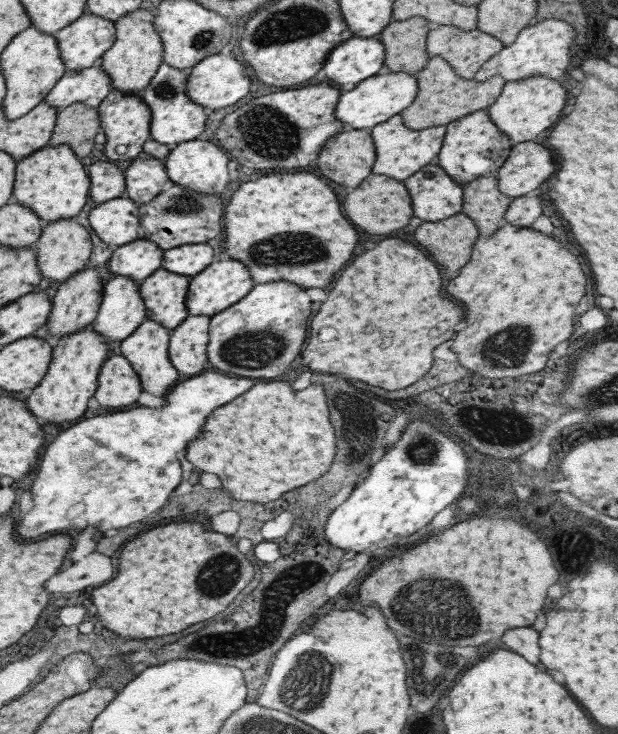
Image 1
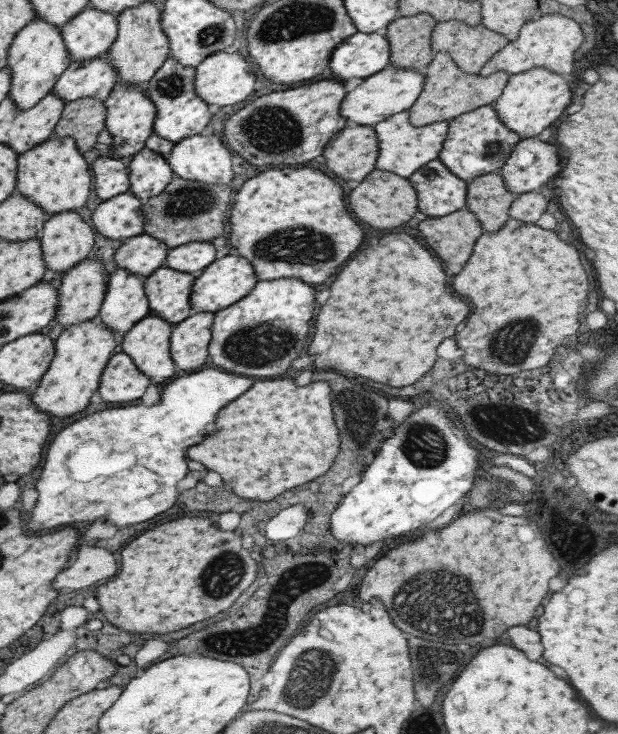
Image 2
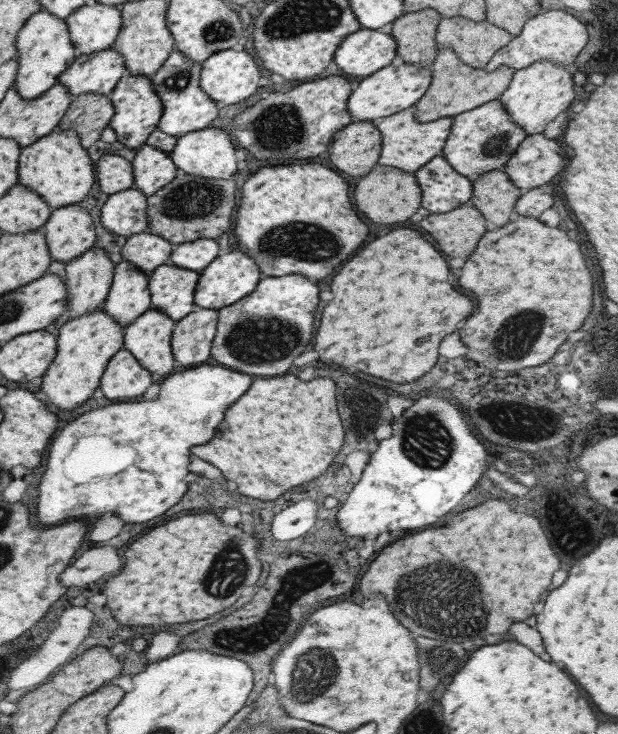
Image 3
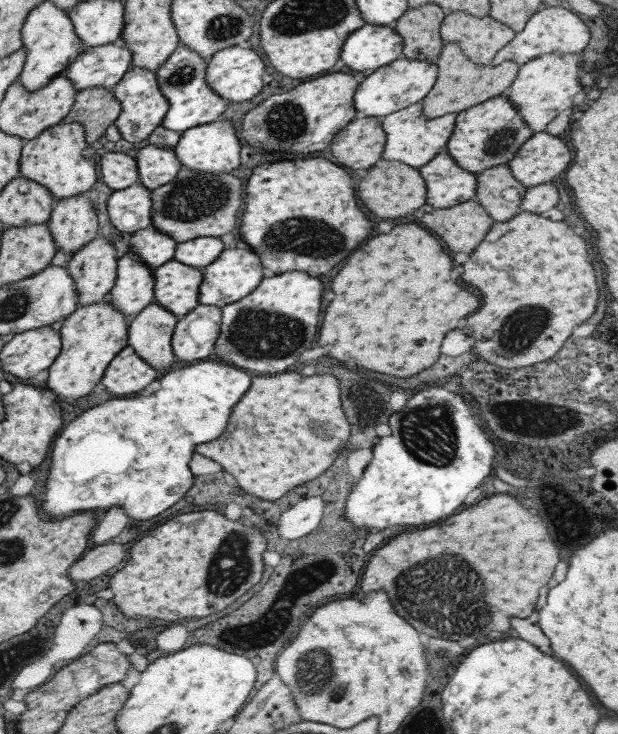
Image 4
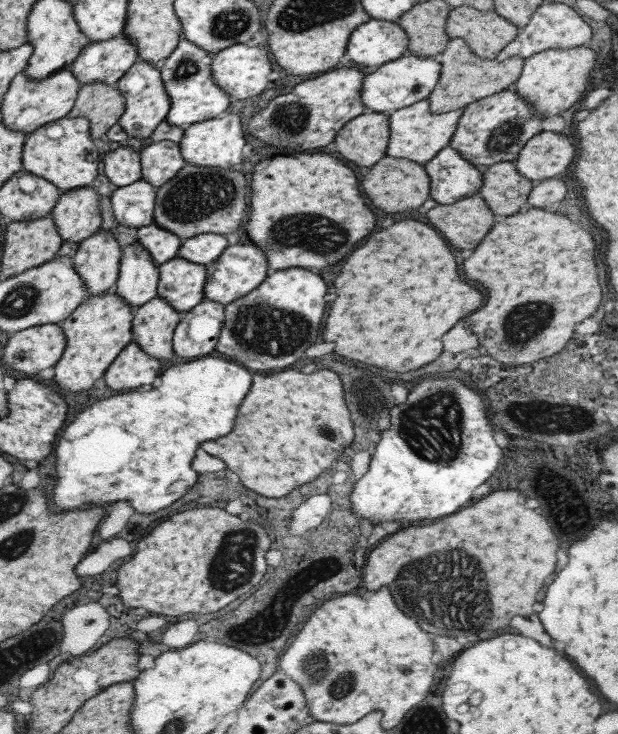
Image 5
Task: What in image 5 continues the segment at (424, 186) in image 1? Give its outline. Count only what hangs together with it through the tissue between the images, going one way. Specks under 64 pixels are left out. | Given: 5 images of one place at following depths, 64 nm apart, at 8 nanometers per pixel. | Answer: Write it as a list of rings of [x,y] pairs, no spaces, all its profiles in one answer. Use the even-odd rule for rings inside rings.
[[[451,145],[439,150],[423,169],[429,177],[429,198],[437,205],[448,205],[477,195],[481,186],[481,169],[464,160]]]

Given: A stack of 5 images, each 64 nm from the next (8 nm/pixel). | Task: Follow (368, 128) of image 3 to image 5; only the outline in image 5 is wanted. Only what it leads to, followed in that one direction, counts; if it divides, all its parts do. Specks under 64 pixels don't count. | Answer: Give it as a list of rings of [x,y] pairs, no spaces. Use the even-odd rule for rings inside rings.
[[[373,112],[351,118],[333,138],[337,152],[359,166],[374,165],[384,157],[388,140],[388,114]]]

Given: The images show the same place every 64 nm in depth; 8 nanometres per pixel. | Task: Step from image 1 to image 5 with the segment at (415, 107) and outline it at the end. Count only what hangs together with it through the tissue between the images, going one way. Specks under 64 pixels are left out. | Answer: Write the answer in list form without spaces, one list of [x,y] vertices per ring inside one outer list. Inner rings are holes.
[[[452,38],[437,57],[440,62],[440,76],[428,98],[428,110],[433,114],[443,114],[451,110],[465,108],[474,100],[486,98],[500,90],[511,87],[519,76],[523,59],[512,56],[502,61],[482,59],[471,53],[469,45],[462,38]]]

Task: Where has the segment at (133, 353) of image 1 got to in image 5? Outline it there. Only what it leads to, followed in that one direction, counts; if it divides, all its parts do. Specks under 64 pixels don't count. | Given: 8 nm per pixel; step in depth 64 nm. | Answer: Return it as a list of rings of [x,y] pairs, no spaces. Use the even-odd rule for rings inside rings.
[[[157,296],[133,309],[133,313],[131,340],[147,355],[161,362],[173,362],[172,332],[181,320],[181,313]]]

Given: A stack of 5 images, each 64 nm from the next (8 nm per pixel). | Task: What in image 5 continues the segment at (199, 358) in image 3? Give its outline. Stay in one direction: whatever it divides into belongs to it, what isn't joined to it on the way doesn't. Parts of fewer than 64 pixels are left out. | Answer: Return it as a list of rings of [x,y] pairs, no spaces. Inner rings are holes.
[[[205,299],[182,313],[172,332],[175,359],[189,360],[214,350],[223,326],[224,305]]]

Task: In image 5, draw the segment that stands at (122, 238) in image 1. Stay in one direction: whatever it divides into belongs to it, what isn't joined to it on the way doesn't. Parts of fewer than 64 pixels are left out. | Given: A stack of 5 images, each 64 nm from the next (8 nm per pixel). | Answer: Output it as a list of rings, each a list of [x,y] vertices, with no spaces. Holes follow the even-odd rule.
[[[147,181],[117,187],[109,200],[115,220],[124,227],[139,229],[153,222],[155,188]]]

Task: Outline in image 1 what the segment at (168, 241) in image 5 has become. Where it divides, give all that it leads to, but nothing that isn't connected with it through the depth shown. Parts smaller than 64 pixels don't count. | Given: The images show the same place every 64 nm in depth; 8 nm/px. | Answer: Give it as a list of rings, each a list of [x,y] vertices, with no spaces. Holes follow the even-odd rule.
[[[139,235],[112,252],[107,261],[108,269],[114,275],[129,277],[139,283],[160,268],[163,251],[153,241]]]

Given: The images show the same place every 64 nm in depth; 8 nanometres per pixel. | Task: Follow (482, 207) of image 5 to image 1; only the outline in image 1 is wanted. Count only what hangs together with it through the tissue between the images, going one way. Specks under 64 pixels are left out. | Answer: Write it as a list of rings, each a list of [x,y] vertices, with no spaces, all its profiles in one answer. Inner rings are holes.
[[[459,212],[442,221],[423,221],[415,229],[413,237],[437,264],[457,272],[469,260],[469,252],[478,238],[478,232],[475,223]]]

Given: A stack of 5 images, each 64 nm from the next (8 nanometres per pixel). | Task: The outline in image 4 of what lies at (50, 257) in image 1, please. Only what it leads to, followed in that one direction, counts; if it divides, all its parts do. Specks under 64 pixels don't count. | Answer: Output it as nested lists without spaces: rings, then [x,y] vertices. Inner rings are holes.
[[[85,193],[55,201],[47,221],[57,250],[73,254],[97,236],[97,216]]]

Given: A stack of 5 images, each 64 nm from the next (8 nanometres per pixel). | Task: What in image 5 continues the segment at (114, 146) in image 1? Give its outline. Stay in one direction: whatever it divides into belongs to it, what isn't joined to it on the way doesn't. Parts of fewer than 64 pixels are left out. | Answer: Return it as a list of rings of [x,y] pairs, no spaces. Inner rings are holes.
[[[136,60],[113,85],[124,99],[124,112],[118,117],[118,125],[129,137],[148,139],[153,129],[166,118],[170,108],[170,99],[165,93],[158,67]]]

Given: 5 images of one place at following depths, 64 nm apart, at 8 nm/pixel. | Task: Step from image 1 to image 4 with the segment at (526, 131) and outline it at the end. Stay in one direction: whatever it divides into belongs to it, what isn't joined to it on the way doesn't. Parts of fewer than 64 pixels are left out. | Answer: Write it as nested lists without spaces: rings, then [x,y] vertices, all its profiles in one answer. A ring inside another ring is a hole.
[[[547,53],[519,65],[515,80],[503,94],[516,107],[519,117],[533,129],[533,132],[545,131],[550,120],[560,112],[573,108],[580,100],[582,86],[579,85],[579,76],[582,75],[583,56],[579,53]]]

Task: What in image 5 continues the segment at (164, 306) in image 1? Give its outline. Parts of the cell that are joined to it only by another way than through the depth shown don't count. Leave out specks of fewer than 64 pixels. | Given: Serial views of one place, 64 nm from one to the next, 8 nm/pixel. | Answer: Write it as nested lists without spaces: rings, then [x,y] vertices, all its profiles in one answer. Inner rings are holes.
[[[179,256],[158,265],[156,296],[170,303],[171,308],[186,313],[203,301],[206,265],[191,263]]]

